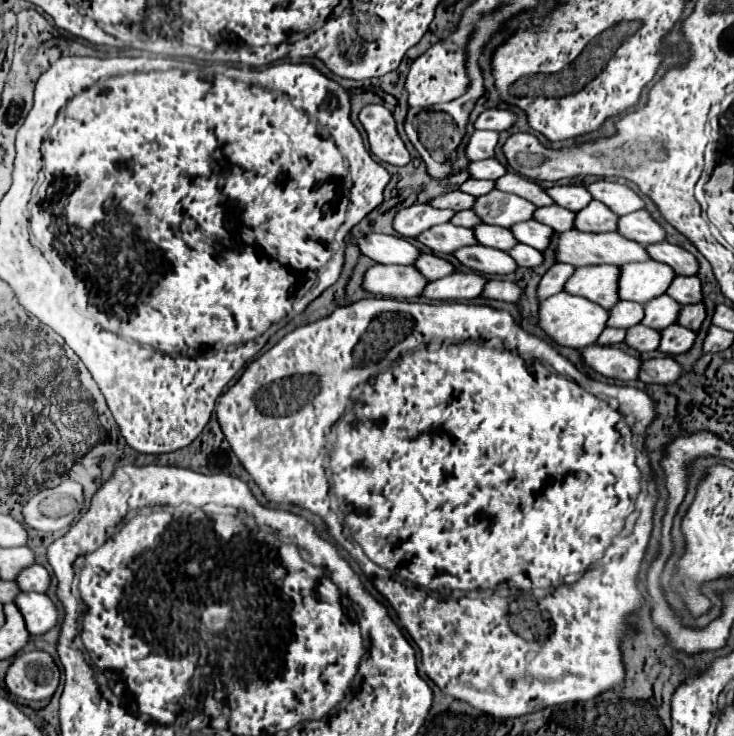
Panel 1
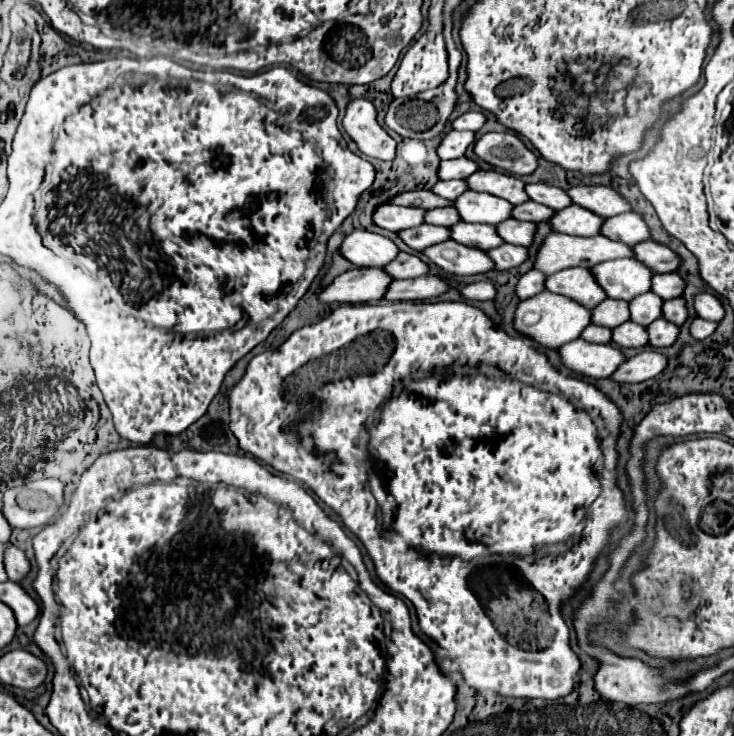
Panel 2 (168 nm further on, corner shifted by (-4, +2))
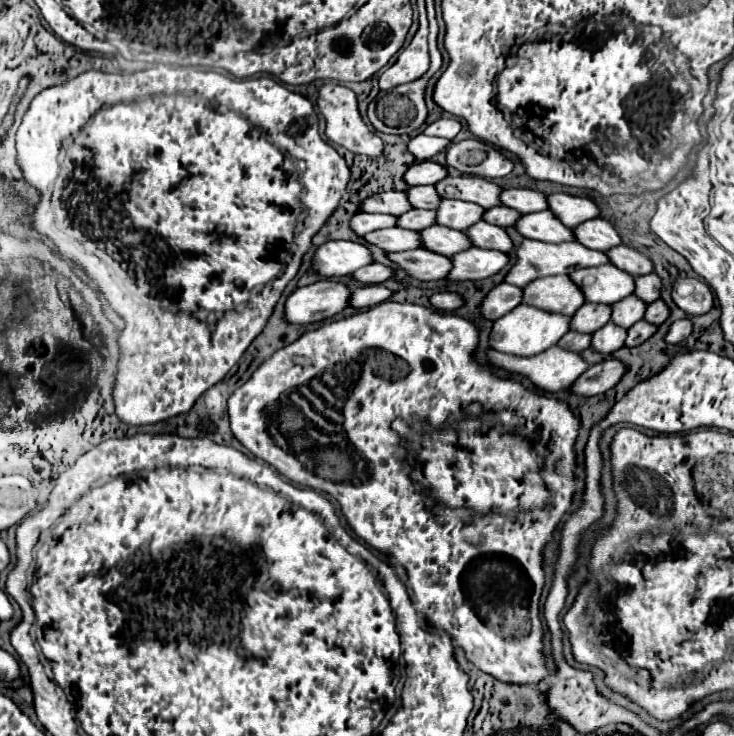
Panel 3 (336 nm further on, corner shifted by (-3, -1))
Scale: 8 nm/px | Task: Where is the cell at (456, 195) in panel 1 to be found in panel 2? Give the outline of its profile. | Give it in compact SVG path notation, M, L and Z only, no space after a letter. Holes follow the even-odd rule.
M404 191L394 195L388 203L392 205L408 205L408 207L420 207L420 209L434 209L434 207L446 207L452 205L452 201L446 201L432 191Z

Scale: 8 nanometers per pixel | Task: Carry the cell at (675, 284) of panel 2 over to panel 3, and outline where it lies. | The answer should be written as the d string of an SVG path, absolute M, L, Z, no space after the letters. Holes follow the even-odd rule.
M657 274L635 278L635 294L645 302L659 300L661 298L661 278Z

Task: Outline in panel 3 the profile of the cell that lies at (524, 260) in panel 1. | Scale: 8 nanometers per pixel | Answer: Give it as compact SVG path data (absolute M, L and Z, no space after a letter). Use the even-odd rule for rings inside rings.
M471 248L471 252L459 252L453 256L455 268L447 280L485 280L509 264L509 256L499 250Z

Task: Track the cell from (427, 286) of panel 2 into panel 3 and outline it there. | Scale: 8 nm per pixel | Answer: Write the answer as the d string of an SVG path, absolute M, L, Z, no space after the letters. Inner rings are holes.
M367 284L367 286L361 286L357 288L353 294L351 294L351 308L371 308L371 306L377 306L385 300L389 300L393 296L393 290L385 288L385 286L379 286L379 284Z

